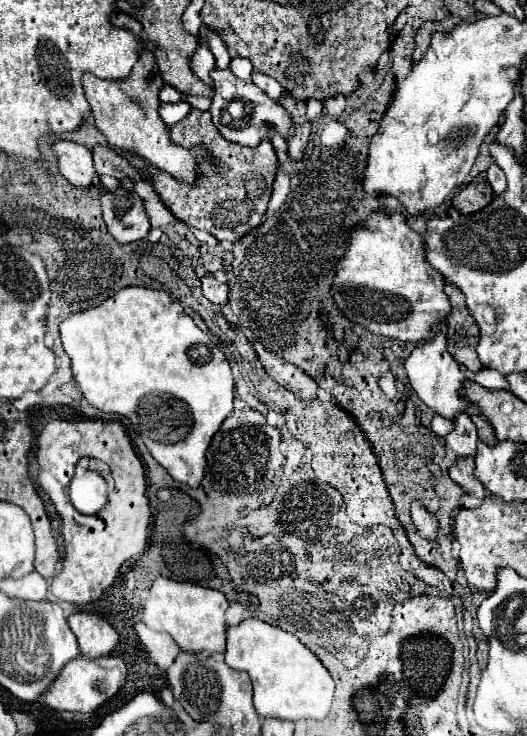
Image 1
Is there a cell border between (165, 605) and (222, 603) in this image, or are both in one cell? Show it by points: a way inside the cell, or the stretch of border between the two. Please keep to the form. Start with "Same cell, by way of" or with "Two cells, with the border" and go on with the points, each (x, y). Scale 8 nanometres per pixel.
Same cell, by way of (193, 611)

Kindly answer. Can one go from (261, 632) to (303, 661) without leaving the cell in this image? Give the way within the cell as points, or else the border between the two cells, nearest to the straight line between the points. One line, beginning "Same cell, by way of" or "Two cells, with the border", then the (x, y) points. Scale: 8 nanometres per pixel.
Same cell, by way of (282, 653)

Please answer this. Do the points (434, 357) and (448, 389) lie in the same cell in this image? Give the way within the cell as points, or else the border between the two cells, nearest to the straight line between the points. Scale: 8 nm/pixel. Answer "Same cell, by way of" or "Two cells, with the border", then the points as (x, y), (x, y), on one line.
Same cell, by way of (444, 374)

